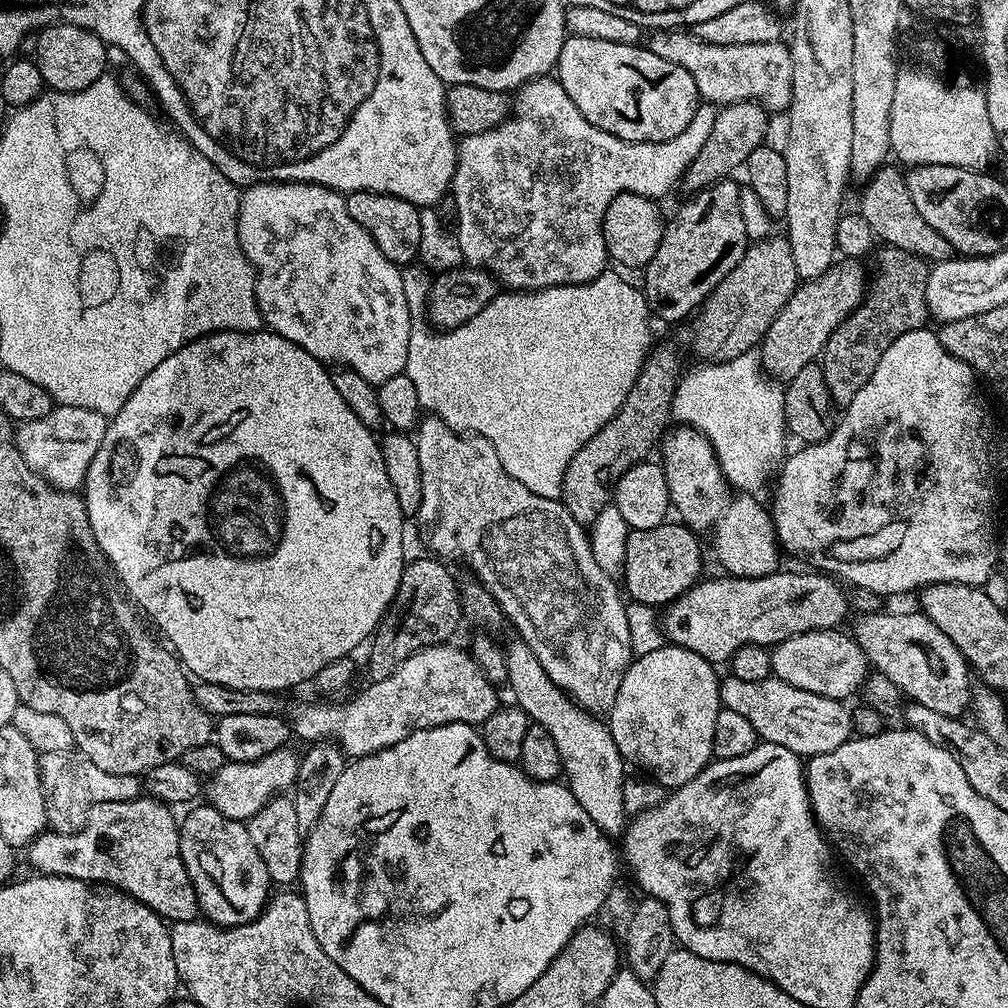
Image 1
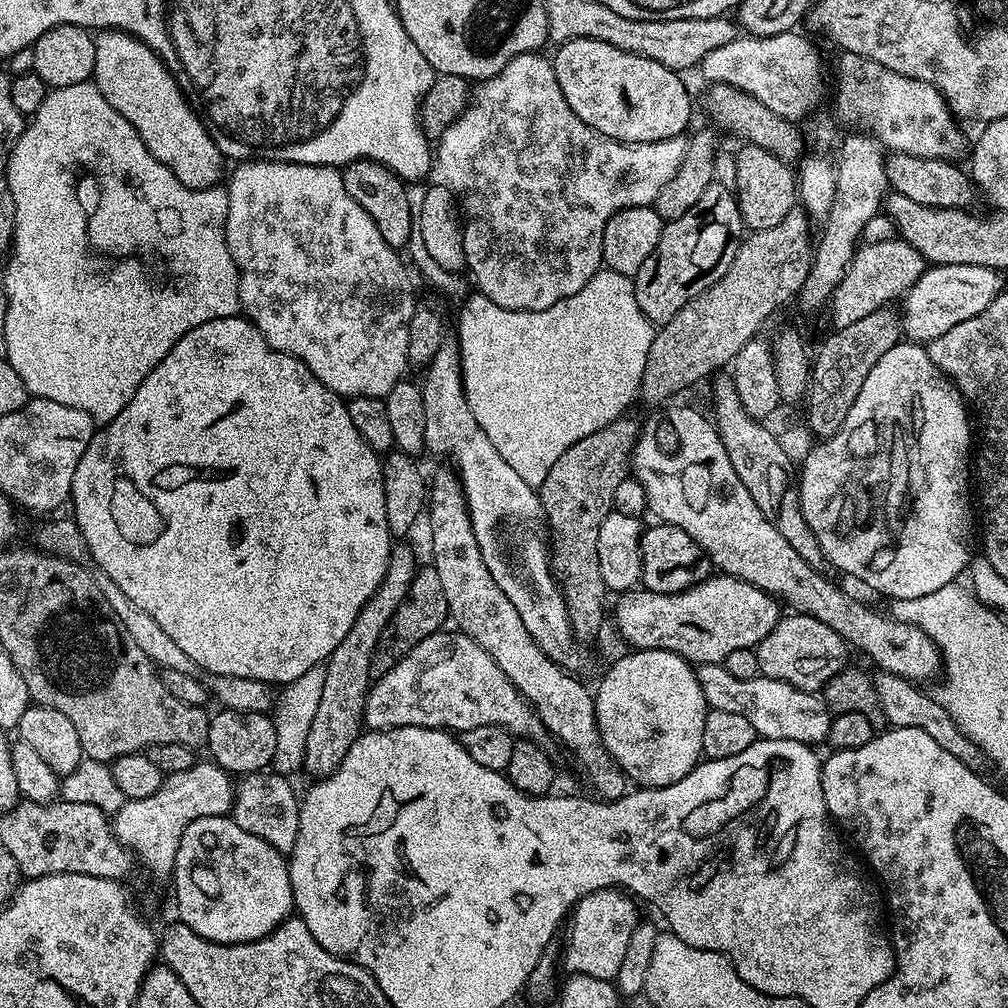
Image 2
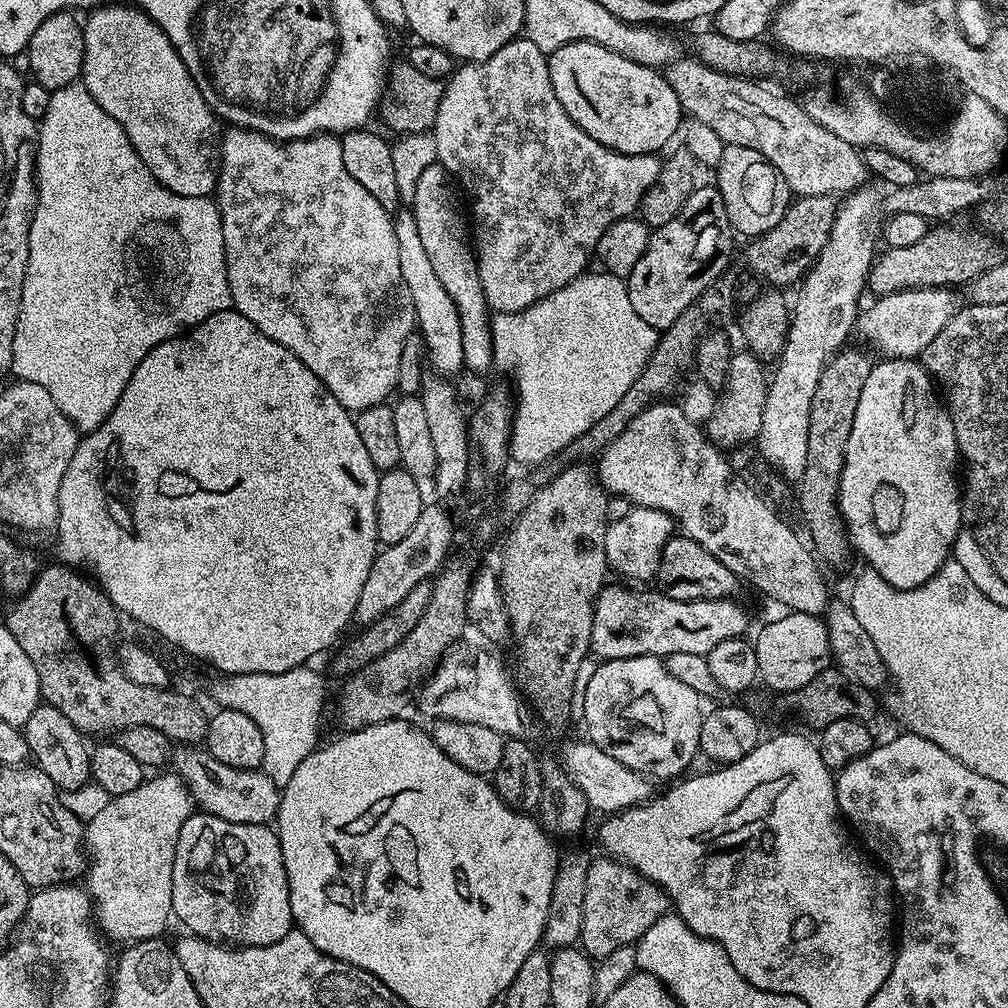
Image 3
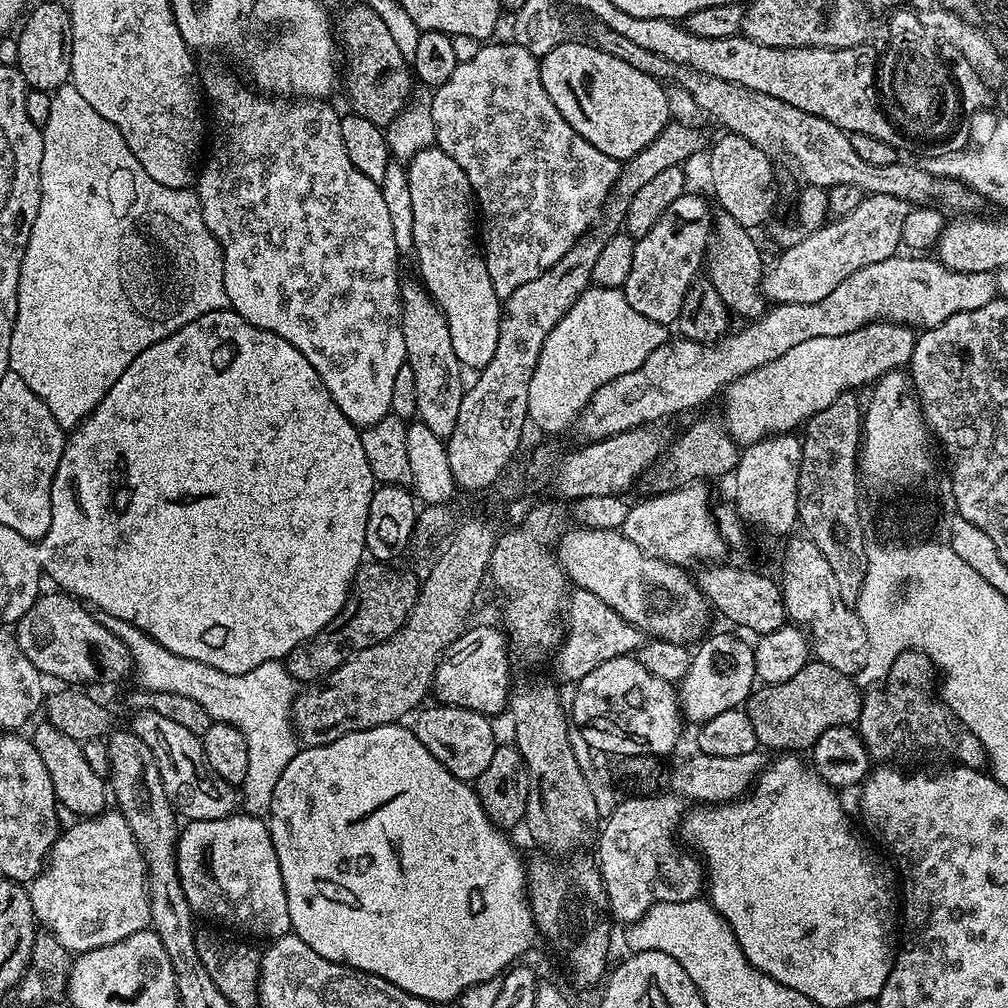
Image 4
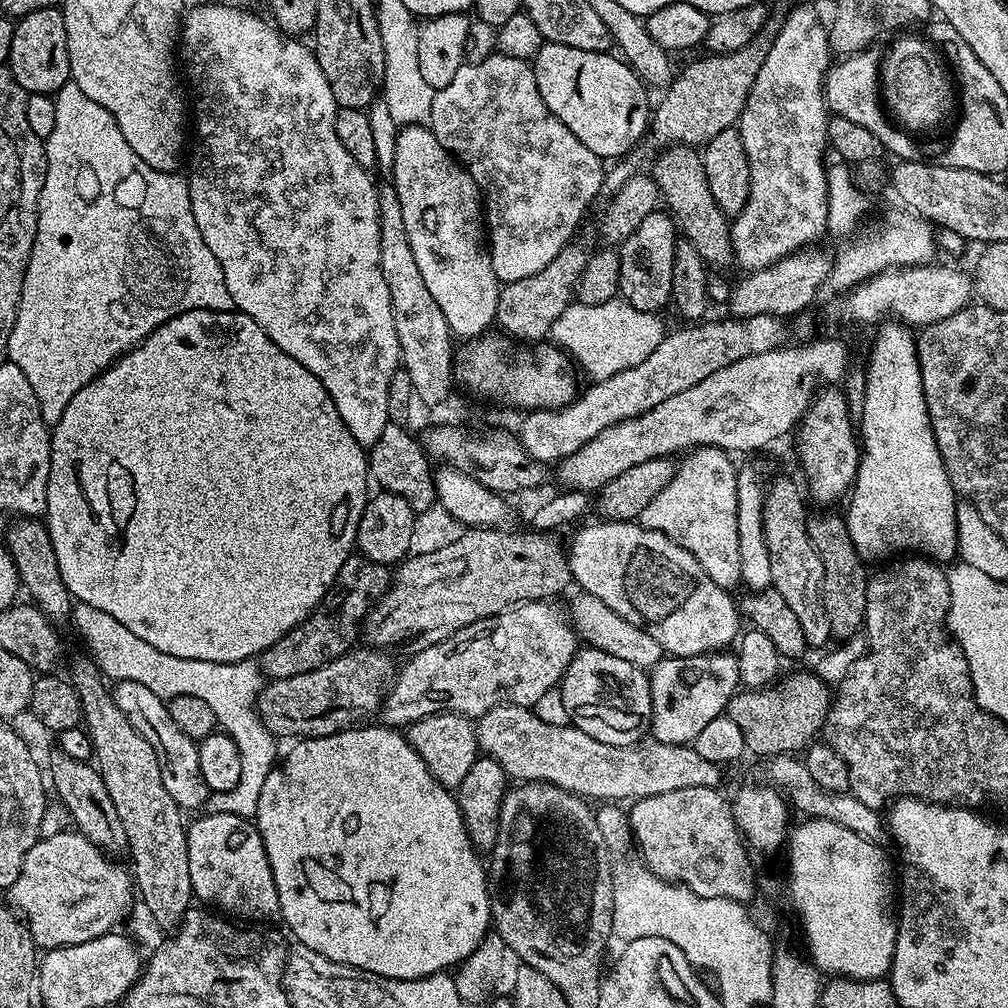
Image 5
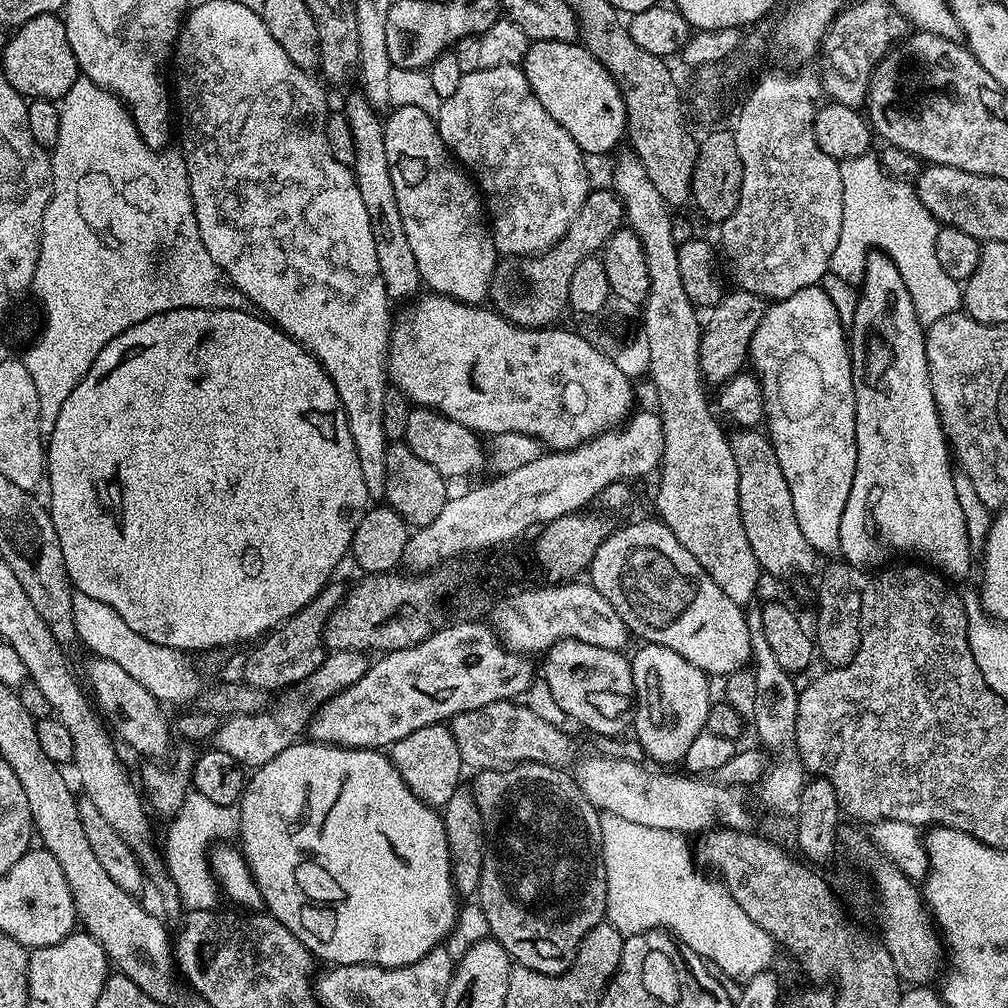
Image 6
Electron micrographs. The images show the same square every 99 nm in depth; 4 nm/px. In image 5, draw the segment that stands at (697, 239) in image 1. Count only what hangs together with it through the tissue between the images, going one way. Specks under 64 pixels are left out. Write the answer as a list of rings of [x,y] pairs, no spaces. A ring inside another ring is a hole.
[[[657,210],[651,212],[650,215],[638,225],[638,230],[634,230],[634,234],[630,234],[630,238],[626,238],[623,244],[619,245],[620,265],[622,266],[620,296],[630,306],[634,306],[634,310],[659,313],[661,311],[660,308],[669,307],[672,299],[674,252],[676,250],[677,239],[678,225],[675,219],[673,219],[667,211]]]

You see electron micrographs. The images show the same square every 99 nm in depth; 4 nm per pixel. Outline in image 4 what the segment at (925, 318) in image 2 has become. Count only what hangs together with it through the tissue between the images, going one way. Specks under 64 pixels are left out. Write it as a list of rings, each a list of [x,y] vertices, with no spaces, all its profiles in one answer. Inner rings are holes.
[[[891,320],[867,324],[845,336],[810,338],[810,342],[786,350],[782,358],[742,374],[723,389],[722,423],[741,446],[799,429],[809,416],[826,410],[843,392],[860,390],[863,384],[871,386],[886,373],[903,369],[911,361],[916,338],[909,325],[893,324]]]

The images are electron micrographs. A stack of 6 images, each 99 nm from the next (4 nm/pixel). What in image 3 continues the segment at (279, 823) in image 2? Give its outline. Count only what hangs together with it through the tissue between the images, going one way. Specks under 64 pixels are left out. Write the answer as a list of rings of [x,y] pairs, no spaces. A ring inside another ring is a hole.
[[[180,746],[174,752],[174,771],[184,780],[201,813],[235,824],[271,825],[280,806],[281,789],[262,770],[238,770],[218,762],[200,746]]]

